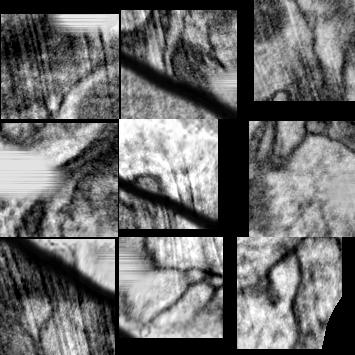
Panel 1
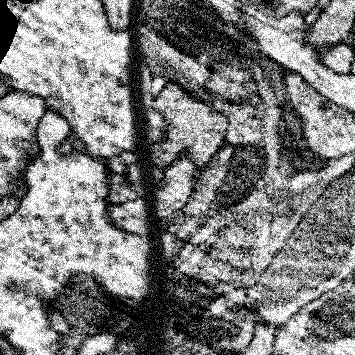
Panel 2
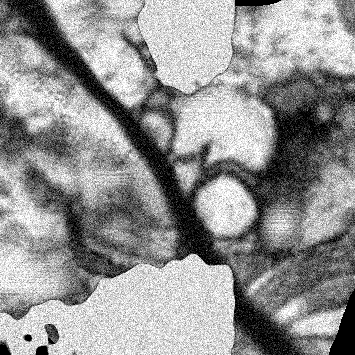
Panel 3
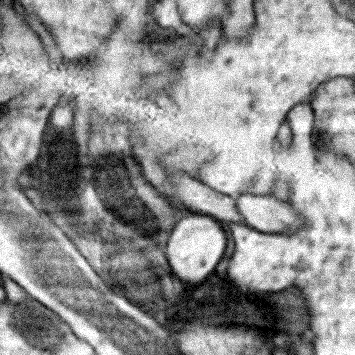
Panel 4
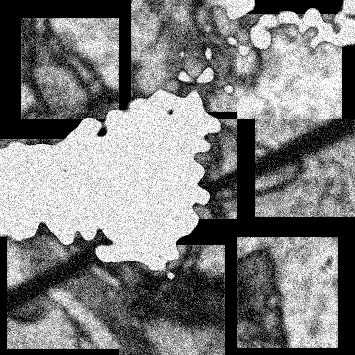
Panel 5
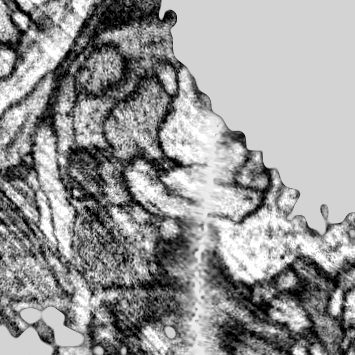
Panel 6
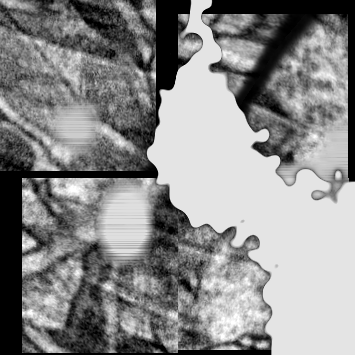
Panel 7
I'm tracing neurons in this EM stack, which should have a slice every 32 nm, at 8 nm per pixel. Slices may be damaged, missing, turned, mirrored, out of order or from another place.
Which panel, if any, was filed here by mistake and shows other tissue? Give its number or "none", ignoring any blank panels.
none

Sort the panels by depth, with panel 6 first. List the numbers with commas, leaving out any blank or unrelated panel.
6, 1, 2, 7, 3, 4, 5

